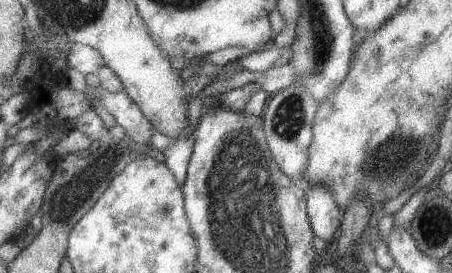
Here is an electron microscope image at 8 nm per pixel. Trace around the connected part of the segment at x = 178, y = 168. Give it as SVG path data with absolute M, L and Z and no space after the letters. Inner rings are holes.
M158 132L150 136L150 145L159 152L167 154L175 180L180 187L185 180L187 163L193 148L194 138L193 133L184 139L170 139L170 137Z

